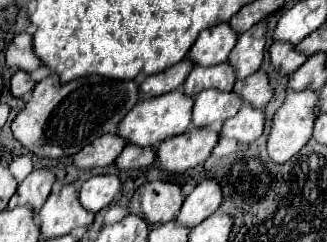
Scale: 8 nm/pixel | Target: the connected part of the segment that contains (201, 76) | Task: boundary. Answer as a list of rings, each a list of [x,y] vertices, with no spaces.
[[[228,61],[212,65],[212,67],[198,67],[196,65],[192,69],[190,77],[184,81],[184,93],[194,97],[200,91],[210,89],[210,87],[218,87],[222,91],[232,91],[234,83],[236,83],[236,75],[234,75],[234,69],[230,67]]]

